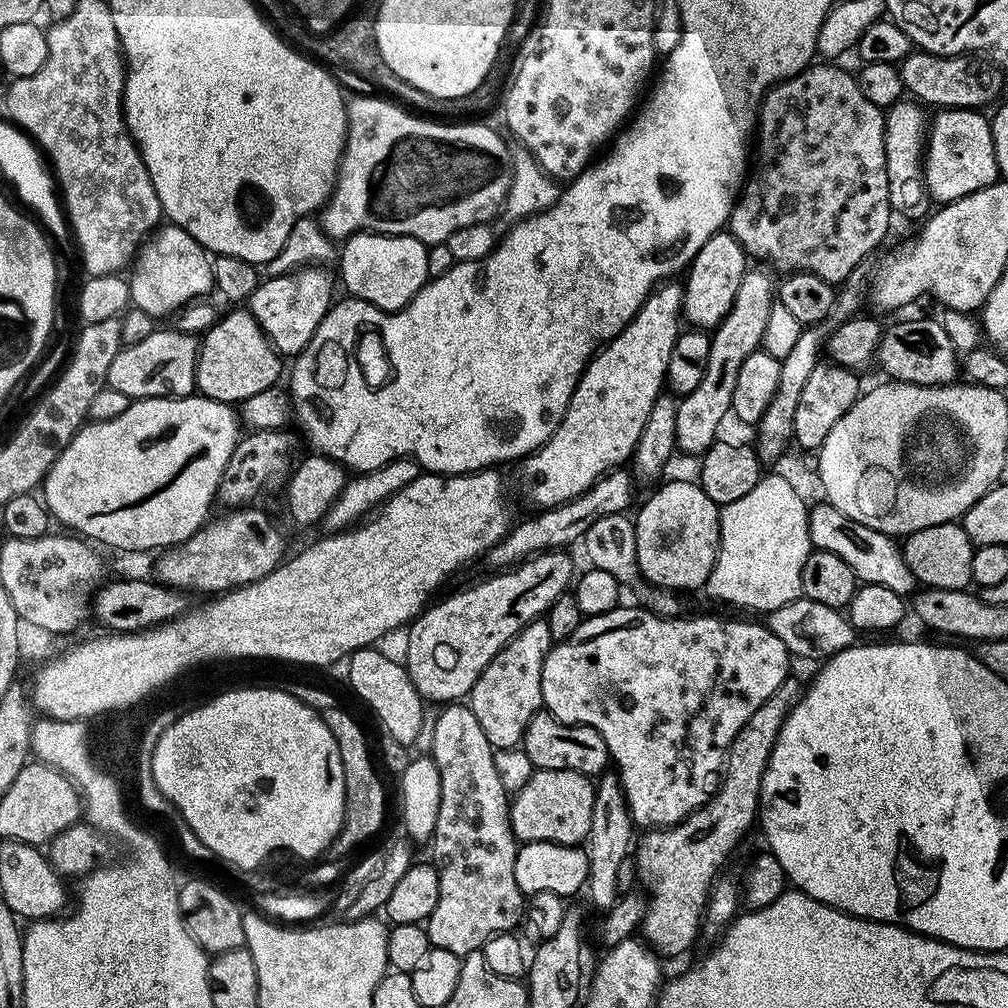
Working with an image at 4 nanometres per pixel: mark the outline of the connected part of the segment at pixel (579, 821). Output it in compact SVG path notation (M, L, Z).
M542 768L533 771L533 776L520 788L520 793L513 795L510 800L510 815L512 817L512 835L520 842L541 840L551 844L571 844L580 846L588 839L590 830L590 814L594 810L596 784L589 777L574 770L554 770Z

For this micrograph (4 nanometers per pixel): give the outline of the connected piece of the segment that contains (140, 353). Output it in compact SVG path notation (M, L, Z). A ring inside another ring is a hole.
M153 330L142 342L121 347L110 362L107 387L126 394L132 400L149 400L155 396L179 398L196 392L196 356L200 352L197 337L191 332Z

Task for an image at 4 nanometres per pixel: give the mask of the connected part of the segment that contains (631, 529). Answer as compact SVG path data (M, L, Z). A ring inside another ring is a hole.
M610 514L606 518L598 518L594 526L584 536L582 541L584 552L588 555L588 564L594 568L601 568L613 575L623 591L628 591L639 605L647 608L648 611L661 616L664 619L679 616L684 608L673 589L660 588L649 584L640 573L637 564L637 534L635 523L627 515Z

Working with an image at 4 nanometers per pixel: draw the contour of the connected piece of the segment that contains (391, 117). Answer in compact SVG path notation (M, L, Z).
M356 96L347 101L348 137L344 139L340 169L336 172L332 194L318 216L325 235L343 242L355 232L380 232L384 236L418 238L431 246L447 242L454 230L495 221L512 181L514 156L508 153L503 138L494 129L476 124L480 122L437 122L421 118L388 100Z

